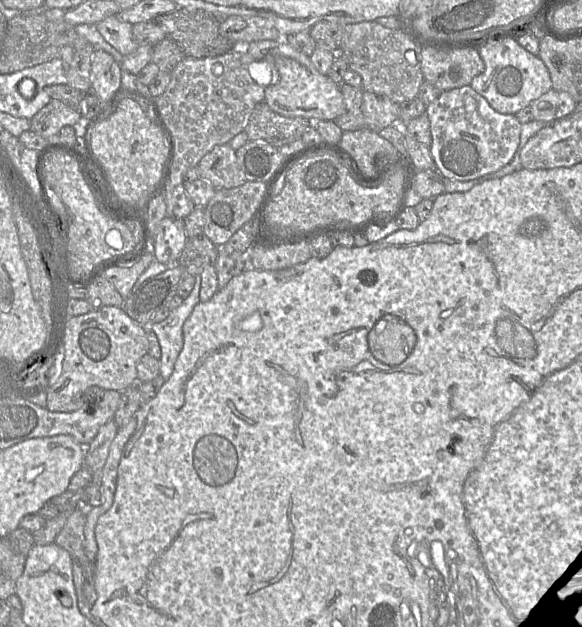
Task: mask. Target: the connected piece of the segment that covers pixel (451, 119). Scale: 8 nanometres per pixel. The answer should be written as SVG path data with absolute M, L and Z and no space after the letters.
M470 84L441 92L425 113L430 121L430 153L442 177L468 181L496 172L512 160L518 148L522 124L515 114L497 112Z

